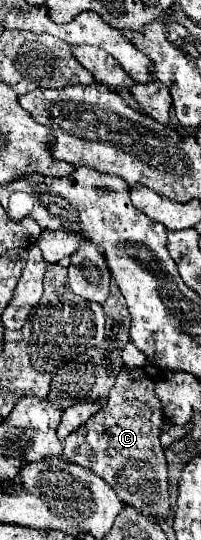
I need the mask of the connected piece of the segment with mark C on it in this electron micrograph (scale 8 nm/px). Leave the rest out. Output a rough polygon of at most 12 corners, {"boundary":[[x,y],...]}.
{"boundary":[[124,366],[106,406],[62,442],[122,502],[168,516],[164,410]]}

